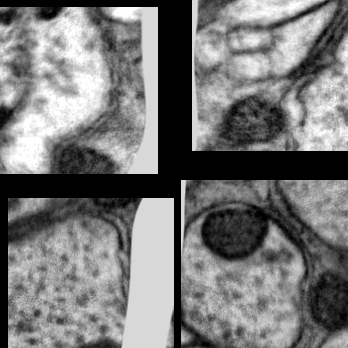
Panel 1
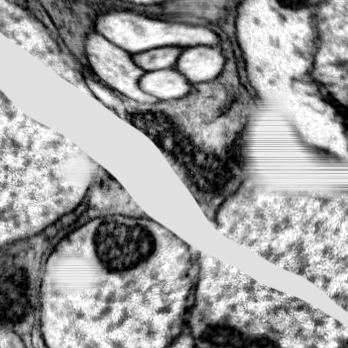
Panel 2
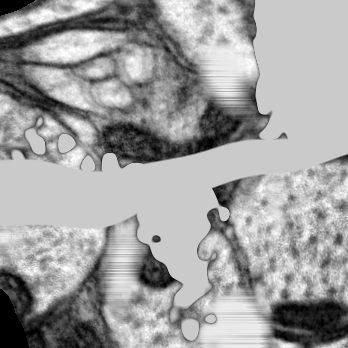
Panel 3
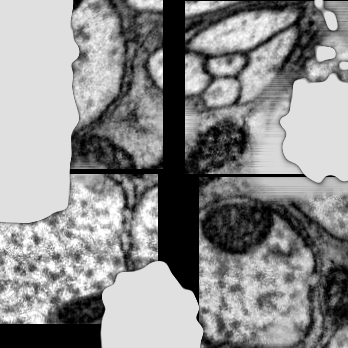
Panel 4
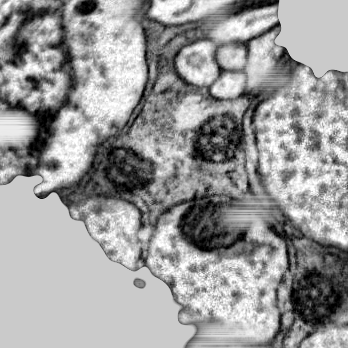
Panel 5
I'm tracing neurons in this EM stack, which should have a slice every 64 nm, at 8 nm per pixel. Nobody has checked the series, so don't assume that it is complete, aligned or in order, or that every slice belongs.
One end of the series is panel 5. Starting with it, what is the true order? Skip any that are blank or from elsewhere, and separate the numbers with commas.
5, 1, 4, 3, 2

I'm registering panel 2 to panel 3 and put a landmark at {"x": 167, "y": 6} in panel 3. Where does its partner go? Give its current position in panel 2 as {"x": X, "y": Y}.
{"x": 243, "y": 24}

